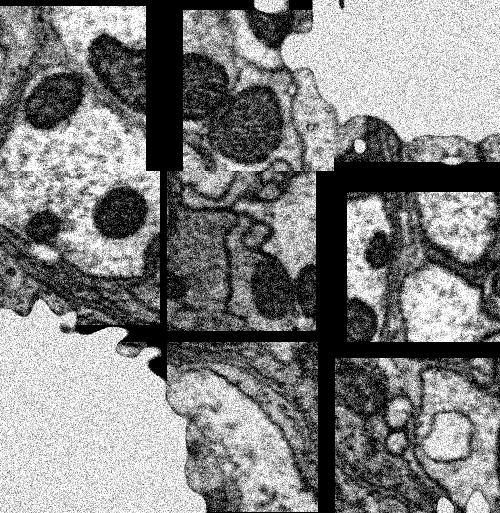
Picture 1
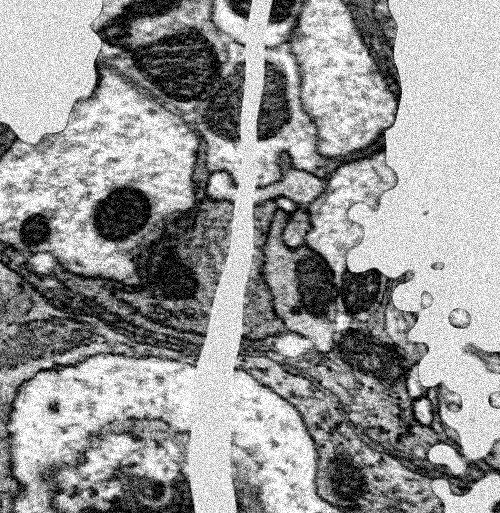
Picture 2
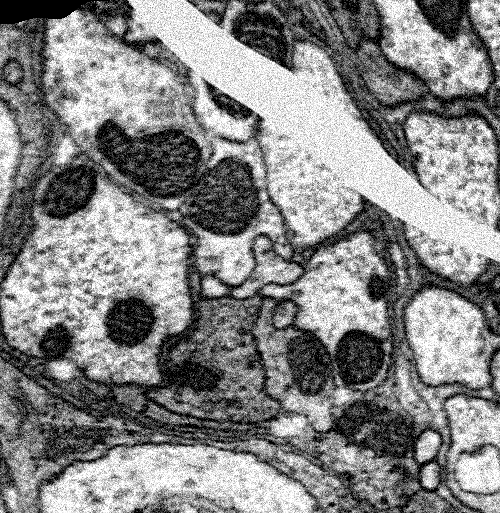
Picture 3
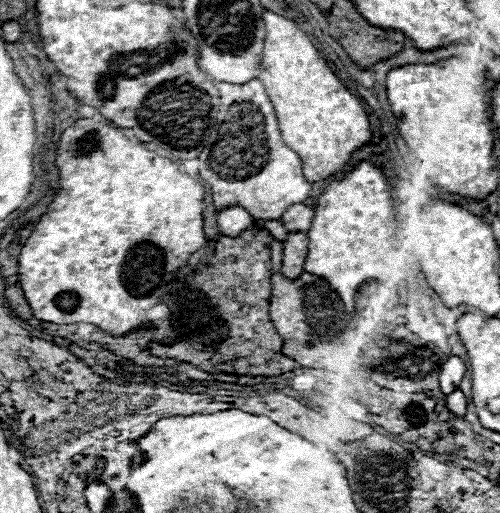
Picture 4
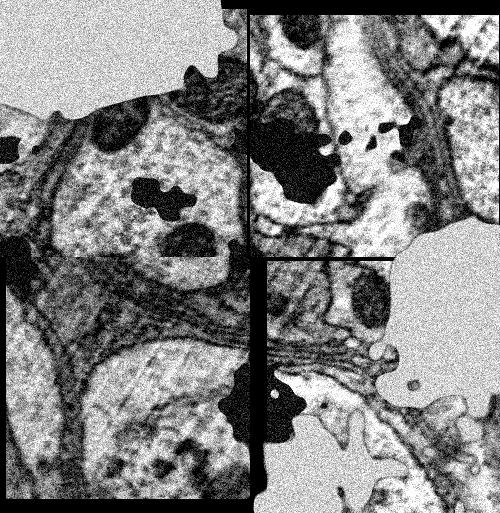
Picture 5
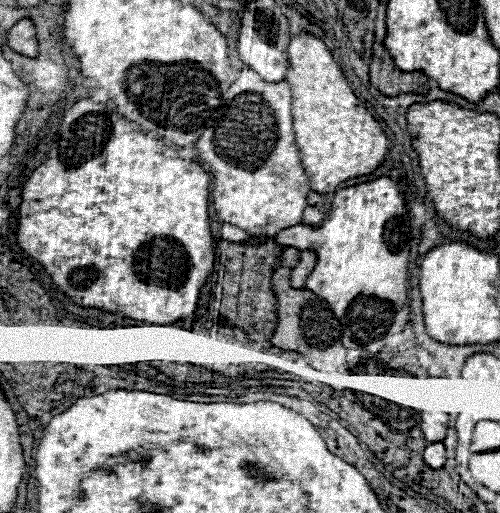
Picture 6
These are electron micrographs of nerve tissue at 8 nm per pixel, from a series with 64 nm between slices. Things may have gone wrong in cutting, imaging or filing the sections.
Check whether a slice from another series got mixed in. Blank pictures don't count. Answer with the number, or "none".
none

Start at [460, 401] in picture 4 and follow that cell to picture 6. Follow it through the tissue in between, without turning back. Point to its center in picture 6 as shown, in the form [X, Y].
[436, 456]

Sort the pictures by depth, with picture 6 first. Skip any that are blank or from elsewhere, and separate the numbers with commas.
6, 5, 1, 3, 2, 4

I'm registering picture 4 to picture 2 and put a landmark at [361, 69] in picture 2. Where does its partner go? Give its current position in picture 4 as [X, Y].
[330, 95]

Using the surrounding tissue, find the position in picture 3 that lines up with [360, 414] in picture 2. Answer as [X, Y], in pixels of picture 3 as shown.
[360, 486]

